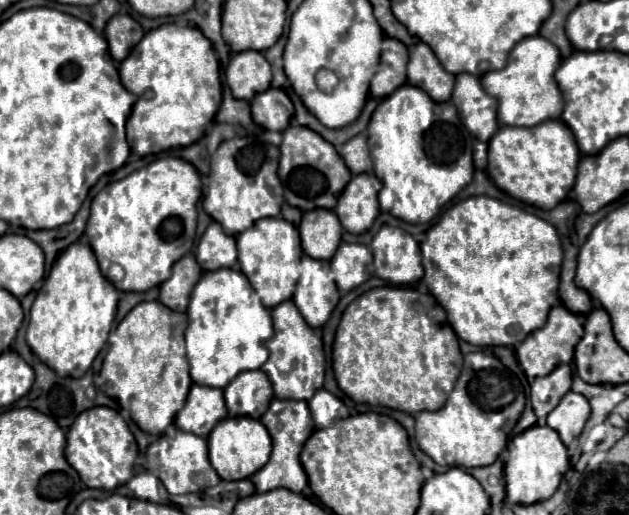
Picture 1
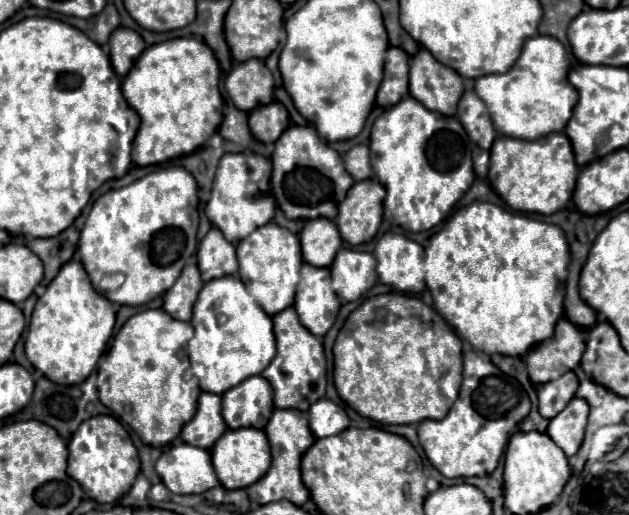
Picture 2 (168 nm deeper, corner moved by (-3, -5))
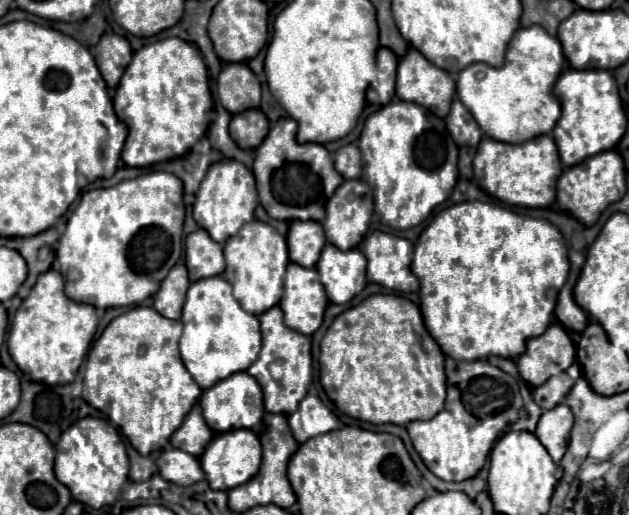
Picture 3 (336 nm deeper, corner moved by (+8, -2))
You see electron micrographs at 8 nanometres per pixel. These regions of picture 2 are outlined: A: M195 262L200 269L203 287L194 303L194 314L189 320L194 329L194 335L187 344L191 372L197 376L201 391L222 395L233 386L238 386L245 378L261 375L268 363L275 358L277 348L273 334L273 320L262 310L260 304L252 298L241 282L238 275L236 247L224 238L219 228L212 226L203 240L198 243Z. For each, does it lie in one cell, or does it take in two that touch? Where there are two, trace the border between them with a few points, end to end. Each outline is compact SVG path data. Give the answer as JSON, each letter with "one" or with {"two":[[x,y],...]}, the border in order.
{"A":{"two":[[237,274],[222,275],[203,283]]}}

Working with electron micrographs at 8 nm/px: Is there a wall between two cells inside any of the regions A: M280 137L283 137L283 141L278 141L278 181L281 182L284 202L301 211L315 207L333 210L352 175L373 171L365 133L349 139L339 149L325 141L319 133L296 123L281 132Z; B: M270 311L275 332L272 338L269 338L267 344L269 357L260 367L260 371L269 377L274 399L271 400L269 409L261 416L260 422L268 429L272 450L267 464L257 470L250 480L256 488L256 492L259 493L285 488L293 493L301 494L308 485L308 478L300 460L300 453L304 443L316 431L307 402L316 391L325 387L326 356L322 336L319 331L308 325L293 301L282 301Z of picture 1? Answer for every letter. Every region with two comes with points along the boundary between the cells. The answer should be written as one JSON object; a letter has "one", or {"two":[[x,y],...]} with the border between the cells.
{"A":{"two":[[339,149],[341,159],[352,174]]},"B":{"two":[[274,398],[300,399],[306,402]]}}

